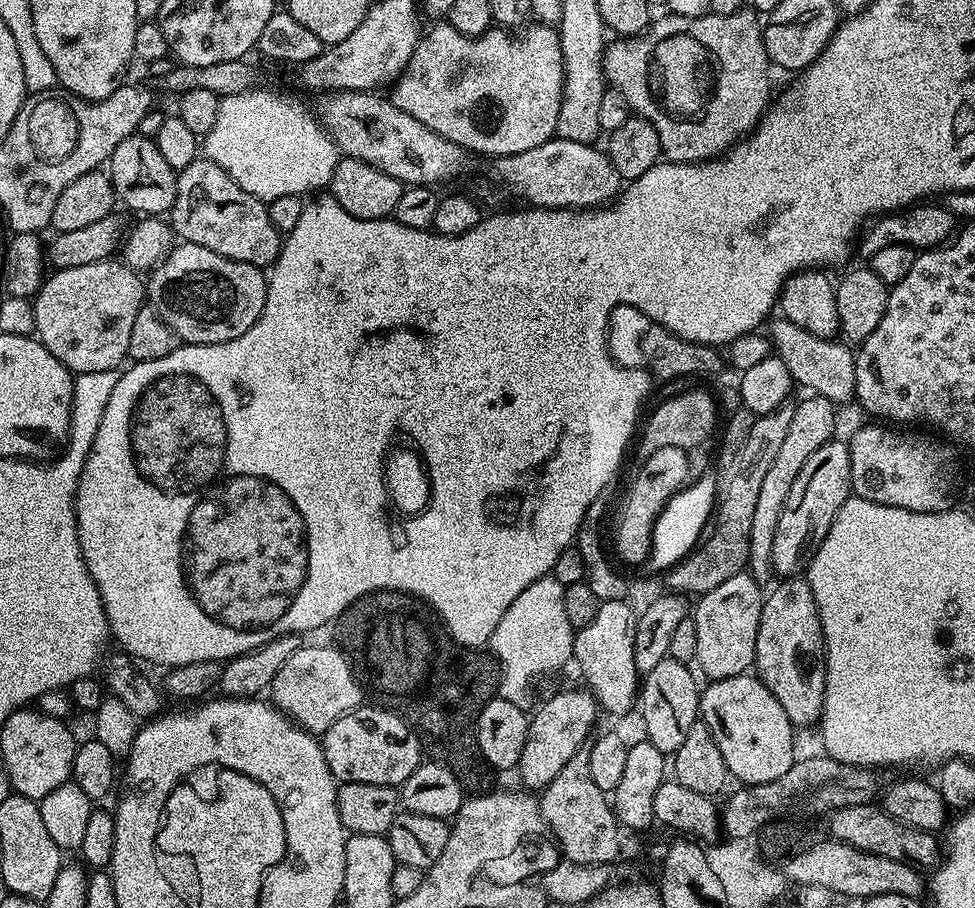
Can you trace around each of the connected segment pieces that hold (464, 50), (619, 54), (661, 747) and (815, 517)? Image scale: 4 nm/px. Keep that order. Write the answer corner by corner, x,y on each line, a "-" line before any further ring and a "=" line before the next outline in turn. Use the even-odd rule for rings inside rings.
446,22
433,24
436,25
429,32
427,29
421,35
409,64
406,65
404,72
397,77
395,83
391,85
390,99
394,106
398,106
398,110
410,114
410,118
422,122
422,126
434,130
434,134
454,142
459,148
463,148
469,153
481,152
482,155
488,156
487,158
522,154
522,150
534,150
534,146
542,146
542,142
556,136
556,119
558,118
558,110
562,106
562,90
564,89
564,59
562,58
560,34
555,27
536,22
533,23
533,28
525,27
519,34
513,34
499,26
493,26
483,32
481,36
467,36
466,34
458,34
458,30
454,30
454,26
450,26
=
755,11
709,14
698,18
664,14
651,24
658,32
676,32
676,28
692,28
716,56
720,56
720,92
716,92
716,104
708,112
704,124
672,124
664,116
656,116
656,108
644,108
644,84
636,80
636,44
627,38
616,38
604,49
604,79
624,95
626,103
632,107
635,115
648,120
658,130
658,142
665,161
673,164
694,164
705,160
714,160
723,156
729,148
740,143
757,124
769,107
768,68
770,61
764,49
762,20
=
669,658
658,662
658,666
647,672
639,685
638,712
640,708
640,716
644,719
643,735
662,753
675,754
700,715
701,689
698,684
696,688
692,670
689,665
=
833,438
818,446
818,450
806,458
806,466
798,470
798,478
794,478
794,486
790,486
790,498
786,498
786,506
782,506
782,518
778,518
778,530
774,530
773,573
784,578
799,573
796,571
799,568
801,571
805,561
816,553
838,510
851,495
850,450
843,439

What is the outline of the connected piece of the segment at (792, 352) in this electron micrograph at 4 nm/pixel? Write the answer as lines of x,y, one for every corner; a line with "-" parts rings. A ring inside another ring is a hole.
783,318
773,319
771,324
770,339
775,355
786,362
786,370
790,370
793,381
799,387
801,384
809,388
809,393
826,398
837,406
843,406
848,399
851,401
855,397
856,357
853,349
848,349
851,347
847,343
836,338
810,334
810,330
804,330
802,326

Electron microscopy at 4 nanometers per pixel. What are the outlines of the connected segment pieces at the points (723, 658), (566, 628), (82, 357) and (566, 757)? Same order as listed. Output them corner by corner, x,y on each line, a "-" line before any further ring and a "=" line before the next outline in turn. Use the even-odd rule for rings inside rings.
742,571
734,578
726,578
722,586
714,586
714,590
710,590
705,596
695,601
694,619
698,626
698,654
695,663
700,664
701,670
708,675
709,681
745,675
755,665
756,639
764,597
762,585
747,571
=
552,575
543,576
514,598
506,614
502,614
502,622
494,626
490,652
499,665
499,699
527,709
532,700
531,680
548,676
573,659
574,629
566,616
564,592
565,585
558,583
=
116,258
53,271
34,297
34,332
40,343
73,374
119,369
128,356
134,318
146,300
145,281
136,276
=
587,687
568,688
549,698
535,713
531,713
528,722
528,741
522,750
522,758
518,765
520,780
525,789
543,790
547,788
558,774
562,774
562,766
574,758
579,748
585,747
589,739
588,728
596,724
598,705
596,697

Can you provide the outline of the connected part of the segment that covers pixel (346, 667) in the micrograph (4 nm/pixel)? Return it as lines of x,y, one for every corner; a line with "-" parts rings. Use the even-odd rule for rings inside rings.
320,644
301,646
286,666
278,670
270,689
271,703
306,732
323,734
338,718
361,707
362,684
347,655
339,647
323,648
-
272,695
272,696
271,696

